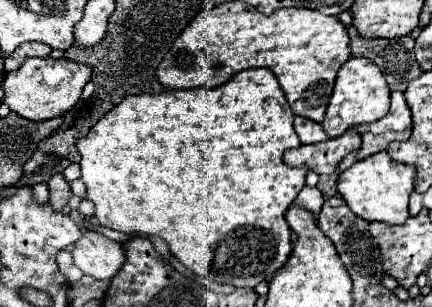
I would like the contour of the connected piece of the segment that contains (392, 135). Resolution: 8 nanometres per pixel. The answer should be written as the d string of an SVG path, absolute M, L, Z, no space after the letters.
M400 91L392 93L392 107L386 117L370 125L358 125L356 131L362 137L362 147L358 149L358 159L370 157L386 149L392 141L408 141L412 133L412 115Z

